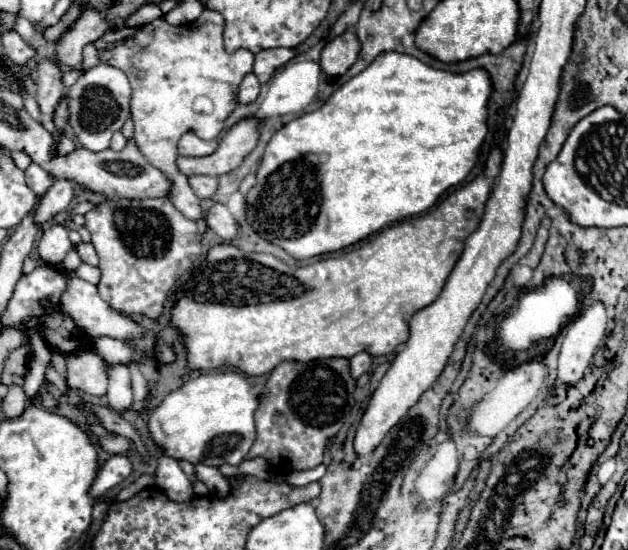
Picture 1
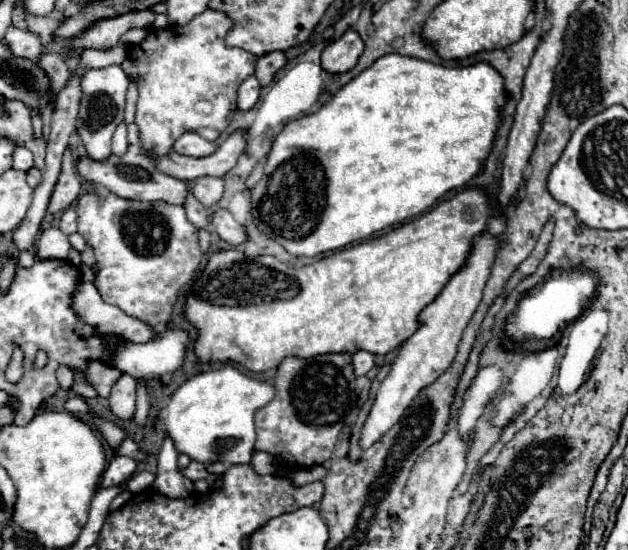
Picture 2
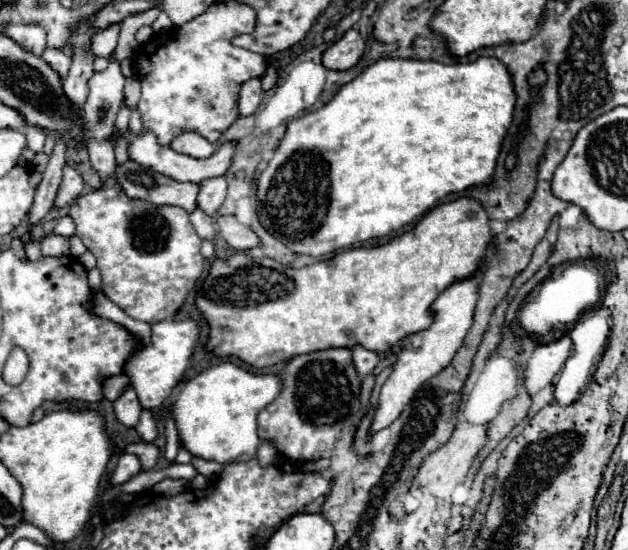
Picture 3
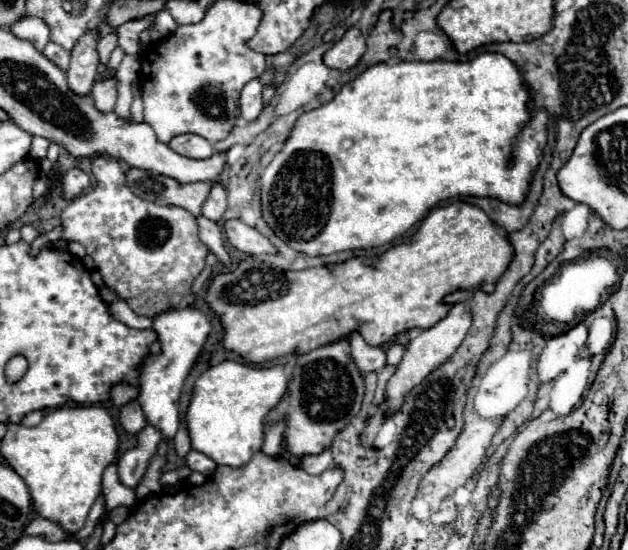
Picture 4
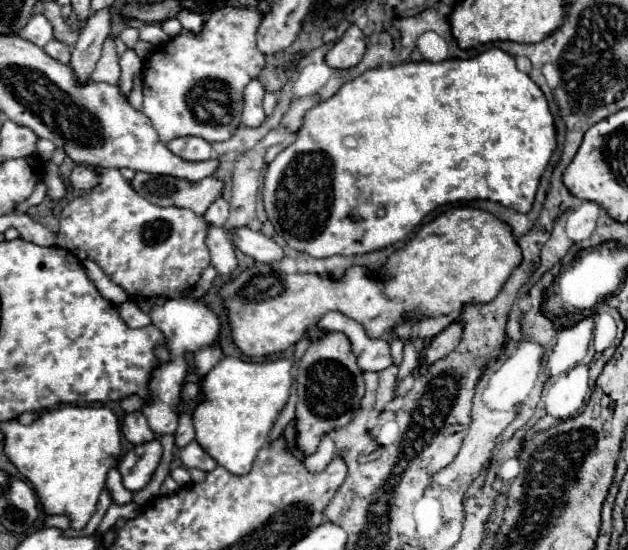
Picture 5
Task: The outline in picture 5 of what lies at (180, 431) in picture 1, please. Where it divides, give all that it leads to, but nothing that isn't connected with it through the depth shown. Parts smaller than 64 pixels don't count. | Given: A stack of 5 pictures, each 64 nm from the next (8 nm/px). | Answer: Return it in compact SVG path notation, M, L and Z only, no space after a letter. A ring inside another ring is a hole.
M234 356L220 360L200 382L200 404L192 412L196 442L226 470L246 474L252 460L266 444L270 428L290 396L292 360L246 362Z

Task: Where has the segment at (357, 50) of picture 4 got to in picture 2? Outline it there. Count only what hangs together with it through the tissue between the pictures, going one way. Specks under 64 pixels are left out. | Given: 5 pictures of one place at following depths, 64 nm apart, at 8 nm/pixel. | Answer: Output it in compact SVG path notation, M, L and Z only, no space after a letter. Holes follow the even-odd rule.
M356 30L344 32L338 40L328 44L322 52L322 68L330 74L348 72L356 66L358 56L364 50L364 42L360 40Z

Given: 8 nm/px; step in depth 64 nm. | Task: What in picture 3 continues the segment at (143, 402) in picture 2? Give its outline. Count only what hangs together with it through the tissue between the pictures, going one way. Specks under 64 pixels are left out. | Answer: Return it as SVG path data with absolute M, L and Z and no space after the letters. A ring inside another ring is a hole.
M142 408L142 414L140 414L136 430L138 430L140 436L148 436L148 442L152 442L156 438L156 434L158 434L156 432L156 424L154 424L152 412L148 412L148 408Z

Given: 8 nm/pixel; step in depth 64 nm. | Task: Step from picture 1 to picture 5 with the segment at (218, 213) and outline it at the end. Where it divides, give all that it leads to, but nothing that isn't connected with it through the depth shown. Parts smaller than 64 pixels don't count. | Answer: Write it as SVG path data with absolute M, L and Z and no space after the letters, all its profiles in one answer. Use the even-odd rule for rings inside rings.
M248 226L244 228L234 228L232 232L232 242L238 250L242 250L244 254L248 254L250 258L254 258L256 262L266 262L266 264L272 264L272 262L278 262L284 258L284 252L282 248L266 238L262 232L258 230L250 230Z

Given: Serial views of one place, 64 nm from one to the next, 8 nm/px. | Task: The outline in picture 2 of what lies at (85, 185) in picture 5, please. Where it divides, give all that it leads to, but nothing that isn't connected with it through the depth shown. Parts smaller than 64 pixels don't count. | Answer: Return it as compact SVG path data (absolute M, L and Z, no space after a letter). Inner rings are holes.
M64 150L64 160L62 160L62 174L60 180L56 182L56 192L52 192L52 200L48 204L48 216L56 212L64 212L76 198L76 182L78 182L78 192L80 192L80 176L76 180L76 170L72 166L72 150Z

